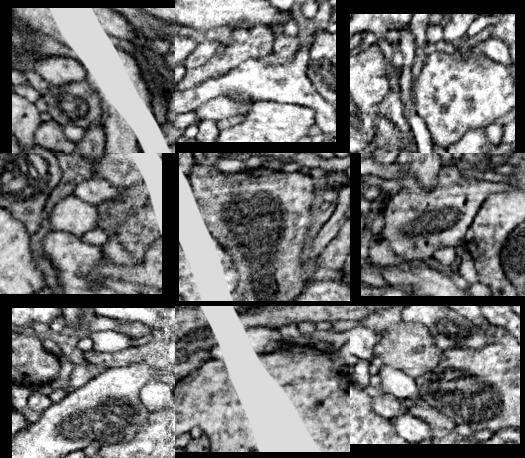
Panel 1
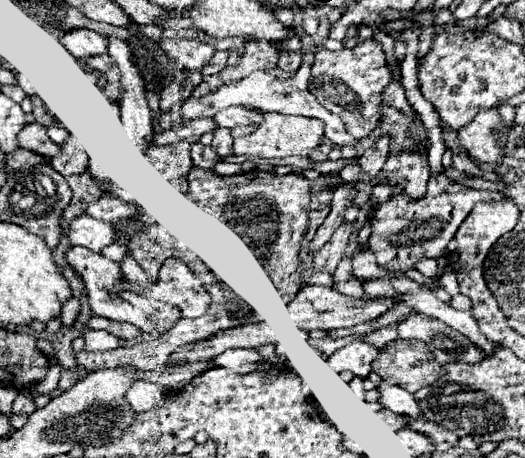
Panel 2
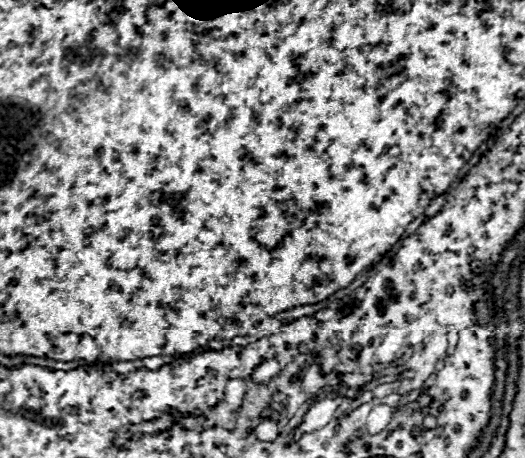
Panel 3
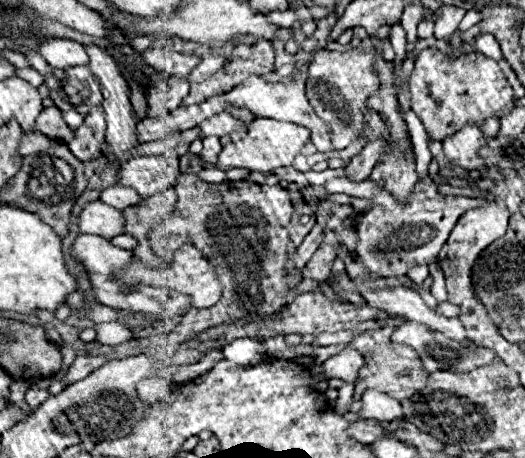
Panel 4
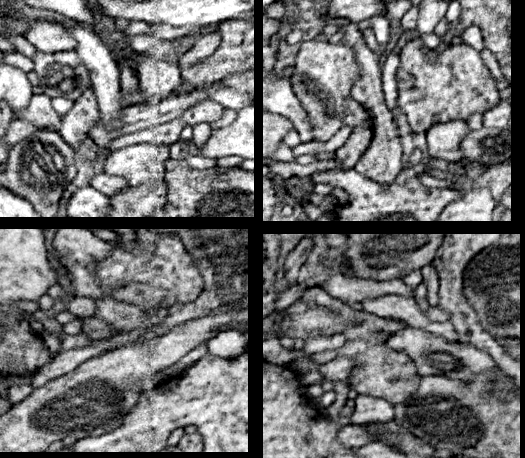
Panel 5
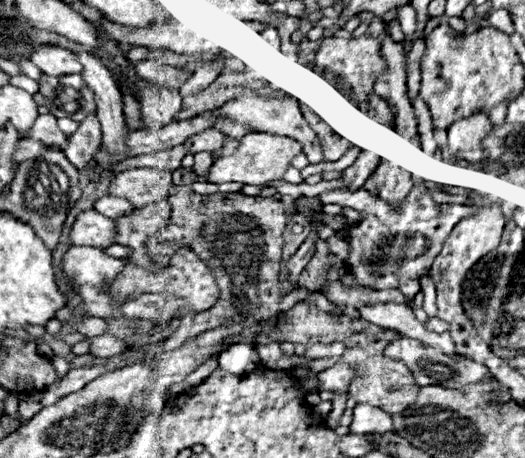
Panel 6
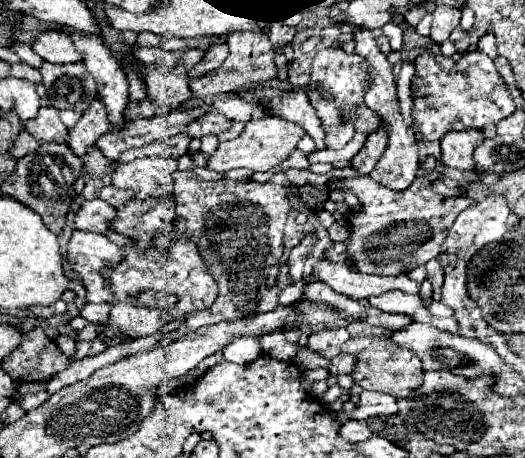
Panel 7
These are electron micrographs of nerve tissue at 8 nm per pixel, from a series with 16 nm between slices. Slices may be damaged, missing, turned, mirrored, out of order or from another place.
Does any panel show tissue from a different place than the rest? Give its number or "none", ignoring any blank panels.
3

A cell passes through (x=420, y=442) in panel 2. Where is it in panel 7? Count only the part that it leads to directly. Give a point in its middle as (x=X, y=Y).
(x=382, y=450)

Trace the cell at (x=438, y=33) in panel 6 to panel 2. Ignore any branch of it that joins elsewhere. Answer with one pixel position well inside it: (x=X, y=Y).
(x=464, y=74)

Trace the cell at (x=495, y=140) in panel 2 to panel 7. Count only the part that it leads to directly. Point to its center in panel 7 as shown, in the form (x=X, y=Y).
(x=457, y=147)

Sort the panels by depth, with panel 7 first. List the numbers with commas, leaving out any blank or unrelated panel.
7, 5, 6, 4, 1, 2

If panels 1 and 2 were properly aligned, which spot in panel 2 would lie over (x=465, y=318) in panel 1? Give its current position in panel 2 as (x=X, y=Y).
(x=461, y=334)

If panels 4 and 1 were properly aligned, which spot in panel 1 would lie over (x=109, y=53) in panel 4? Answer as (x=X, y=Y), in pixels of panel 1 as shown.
(x=132, y=55)

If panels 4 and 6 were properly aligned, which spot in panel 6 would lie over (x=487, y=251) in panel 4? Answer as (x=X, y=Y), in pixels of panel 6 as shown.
(x=479, y=265)

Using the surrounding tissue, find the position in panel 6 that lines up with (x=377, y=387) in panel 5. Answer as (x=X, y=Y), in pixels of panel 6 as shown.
(x=374, y=396)

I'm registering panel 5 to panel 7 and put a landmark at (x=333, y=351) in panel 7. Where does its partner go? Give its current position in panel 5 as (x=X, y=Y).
(x=328, y=356)

